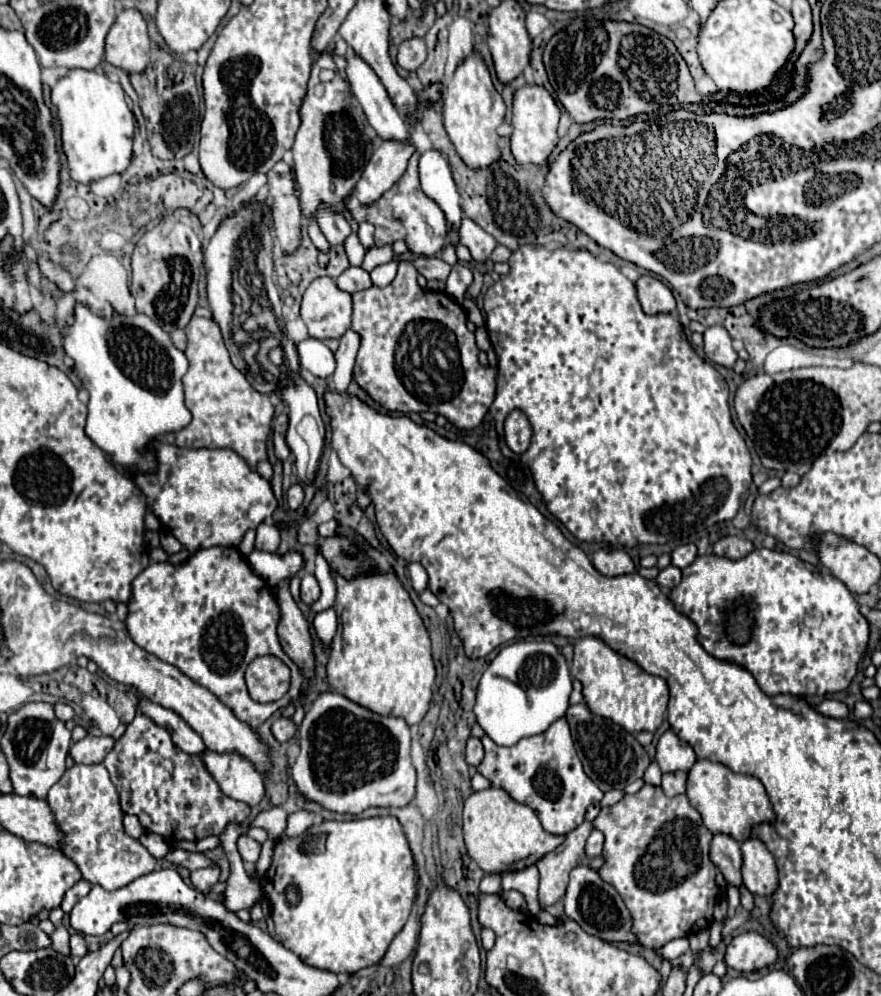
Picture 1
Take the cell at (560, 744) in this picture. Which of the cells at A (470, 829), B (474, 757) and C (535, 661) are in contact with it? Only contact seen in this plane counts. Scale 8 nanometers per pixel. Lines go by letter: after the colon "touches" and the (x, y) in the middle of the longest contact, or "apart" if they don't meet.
A: touches (530, 808)
B: touches (483, 754)
C: touches (521, 738)

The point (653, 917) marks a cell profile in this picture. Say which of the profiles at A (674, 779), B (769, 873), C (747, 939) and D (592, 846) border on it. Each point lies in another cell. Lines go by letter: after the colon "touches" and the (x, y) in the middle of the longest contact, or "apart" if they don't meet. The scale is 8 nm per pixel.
A: touches (666, 794)
B: apart
C: apart
D: touches (603, 839)

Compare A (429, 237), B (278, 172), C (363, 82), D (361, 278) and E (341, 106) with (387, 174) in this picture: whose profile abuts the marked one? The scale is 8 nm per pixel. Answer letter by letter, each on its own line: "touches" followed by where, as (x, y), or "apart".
A: touches (388, 187)
B: apart
C: touches (394, 138)
D: apart
E: touches (363, 168)

